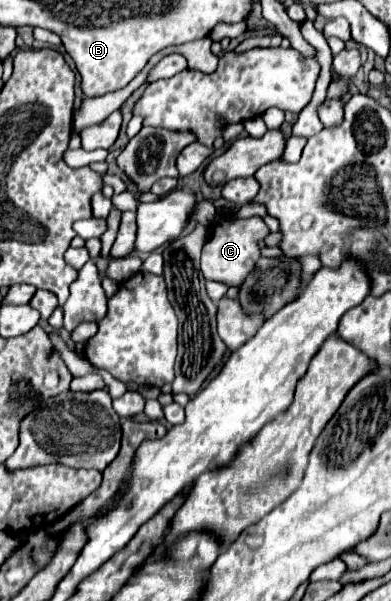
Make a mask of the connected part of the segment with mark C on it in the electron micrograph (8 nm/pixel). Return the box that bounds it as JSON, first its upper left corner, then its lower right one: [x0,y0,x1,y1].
[201,216,269,286]

